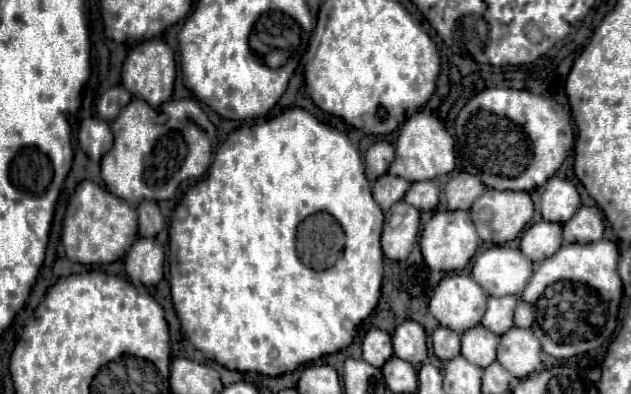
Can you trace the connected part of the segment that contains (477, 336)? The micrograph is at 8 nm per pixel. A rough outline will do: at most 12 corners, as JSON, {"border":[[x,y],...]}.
{"border":[[476,325],[462,333],[462,355],[488,367],[498,335]]}

